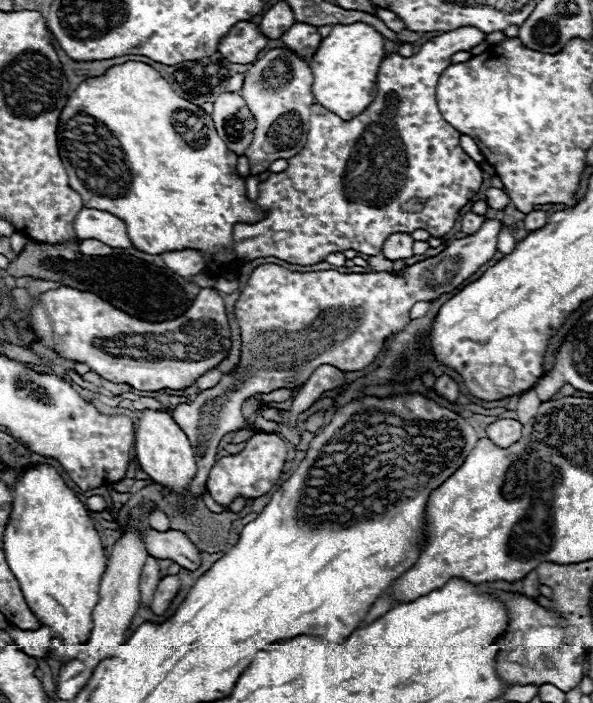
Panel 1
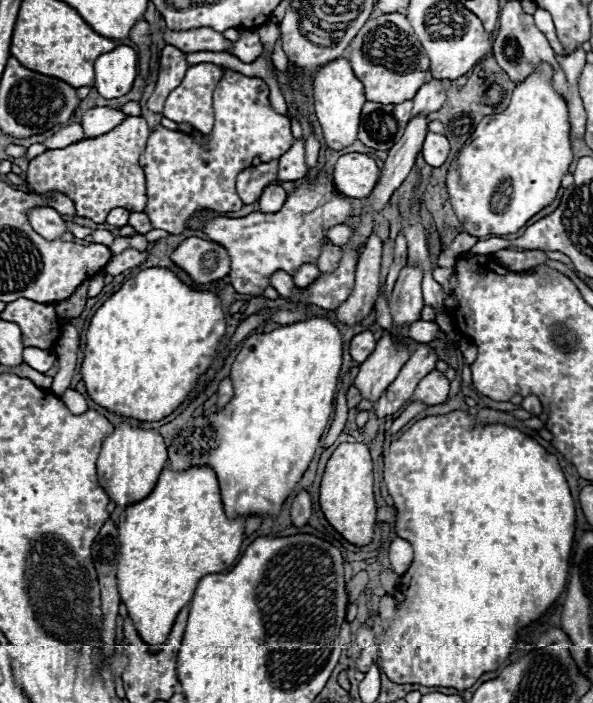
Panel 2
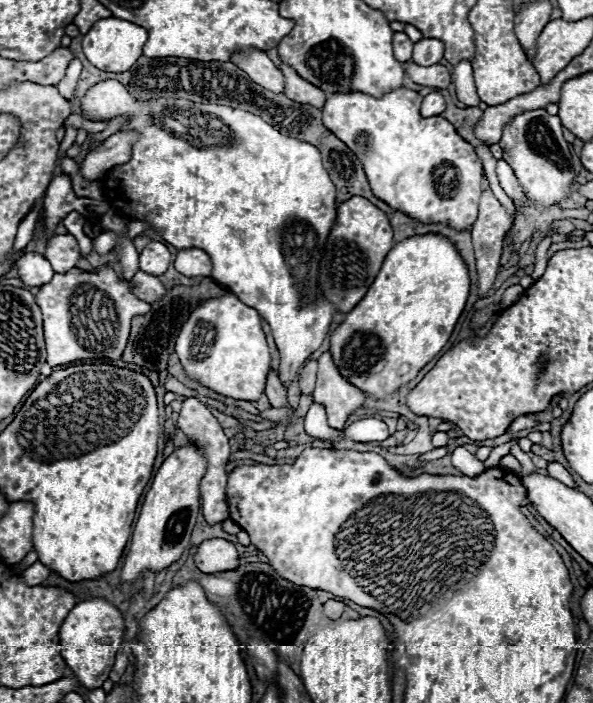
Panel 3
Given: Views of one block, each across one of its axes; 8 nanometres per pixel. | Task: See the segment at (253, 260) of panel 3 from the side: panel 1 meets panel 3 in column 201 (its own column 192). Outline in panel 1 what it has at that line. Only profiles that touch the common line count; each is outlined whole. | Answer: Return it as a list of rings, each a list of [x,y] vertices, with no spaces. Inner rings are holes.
[[[124,62],[124,64],[116,64],[112,68],[108,68],[102,76],[96,76],[96,78],[86,78],[74,92],[72,96],[68,98],[68,104],[66,108],[62,110],[62,116],[60,116],[60,124],[58,124],[58,148],[60,148],[60,158],[64,162],[64,168],[68,172],[68,186],[78,192],[82,196],[82,202],[86,204],[86,208],[96,208],[96,210],[104,210],[104,212],[112,212],[114,216],[120,216],[126,226],[128,226],[128,234],[134,238],[134,246],[142,252],[148,252],[148,254],[158,254],[158,252],[172,252],[172,250],[186,250],[186,248],[194,248],[194,250],[202,250],[206,254],[216,254],[220,250],[220,256],[206,256],[206,268],[208,272],[216,274],[222,272],[224,268],[240,268],[242,262],[232,256],[230,252],[226,252],[226,248],[232,246],[232,226],[238,224],[238,222],[256,222],[262,218],[262,212],[258,210],[258,206],[254,202],[250,202],[246,198],[246,184],[244,180],[238,176],[236,172],[236,160],[238,156],[226,148],[226,144],[222,142],[222,138],[216,134],[214,130],[214,122],[212,118],[208,116],[200,116],[200,118],[206,118],[206,144],[202,148],[192,148],[190,144],[186,144],[182,140],[182,136],[174,130],[174,124],[172,124],[172,118],[174,118],[174,112],[178,110],[190,110],[194,112],[196,116],[200,116],[200,108],[190,104],[188,100],[180,98],[172,86],[168,84],[168,80],[164,80],[160,76],[158,70],[154,70],[152,66],[144,64],[144,62]]]

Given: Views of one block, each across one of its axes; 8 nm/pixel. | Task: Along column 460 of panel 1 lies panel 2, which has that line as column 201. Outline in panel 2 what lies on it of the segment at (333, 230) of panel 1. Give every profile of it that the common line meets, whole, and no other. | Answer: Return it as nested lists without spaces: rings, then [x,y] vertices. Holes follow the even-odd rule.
[[[190,28],[190,30],[164,30],[164,42],[180,48],[182,52],[228,52],[232,42],[212,28]],[[224,70],[222,80],[218,82],[214,90],[214,112],[216,112],[216,124],[212,134],[204,136],[208,140],[208,146],[202,148],[196,144],[192,134],[184,132],[174,132],[164,126],[156,126],[148,138],[146,152],[140,158],[140,164],[144,166],[146,174],[146,186],[148,186],[148,204],[146,204],[146,214],[150,218],[152,228],[160,228],[166,232],[182,232],[188,228],[188,220],[194,212],[208,208],[216,212],[236,212],[244,204],[236,194],[236,176],[244,168],[252,166],[252,160],[256,156],[264,158],[266,162],[280,158],[284,152],[294,142],[292,130],[290,130],[290,120],[286,116],[280,116],[272,110],[270,100],[268,100],[268,86],[262,78],[248,78],[240,72]]]

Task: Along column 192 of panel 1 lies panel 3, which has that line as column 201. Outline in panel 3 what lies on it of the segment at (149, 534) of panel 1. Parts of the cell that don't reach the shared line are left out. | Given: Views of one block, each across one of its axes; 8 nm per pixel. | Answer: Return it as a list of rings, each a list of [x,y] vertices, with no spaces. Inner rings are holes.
[[[212,538],[212,540],[204,540],[196,548],[194,562],[202,572],[216,574],[216,572],[226,572],[226,570],[236,570],[240,566],[238,558],[240,556],[232,542],[222,540],[222,538]]]

